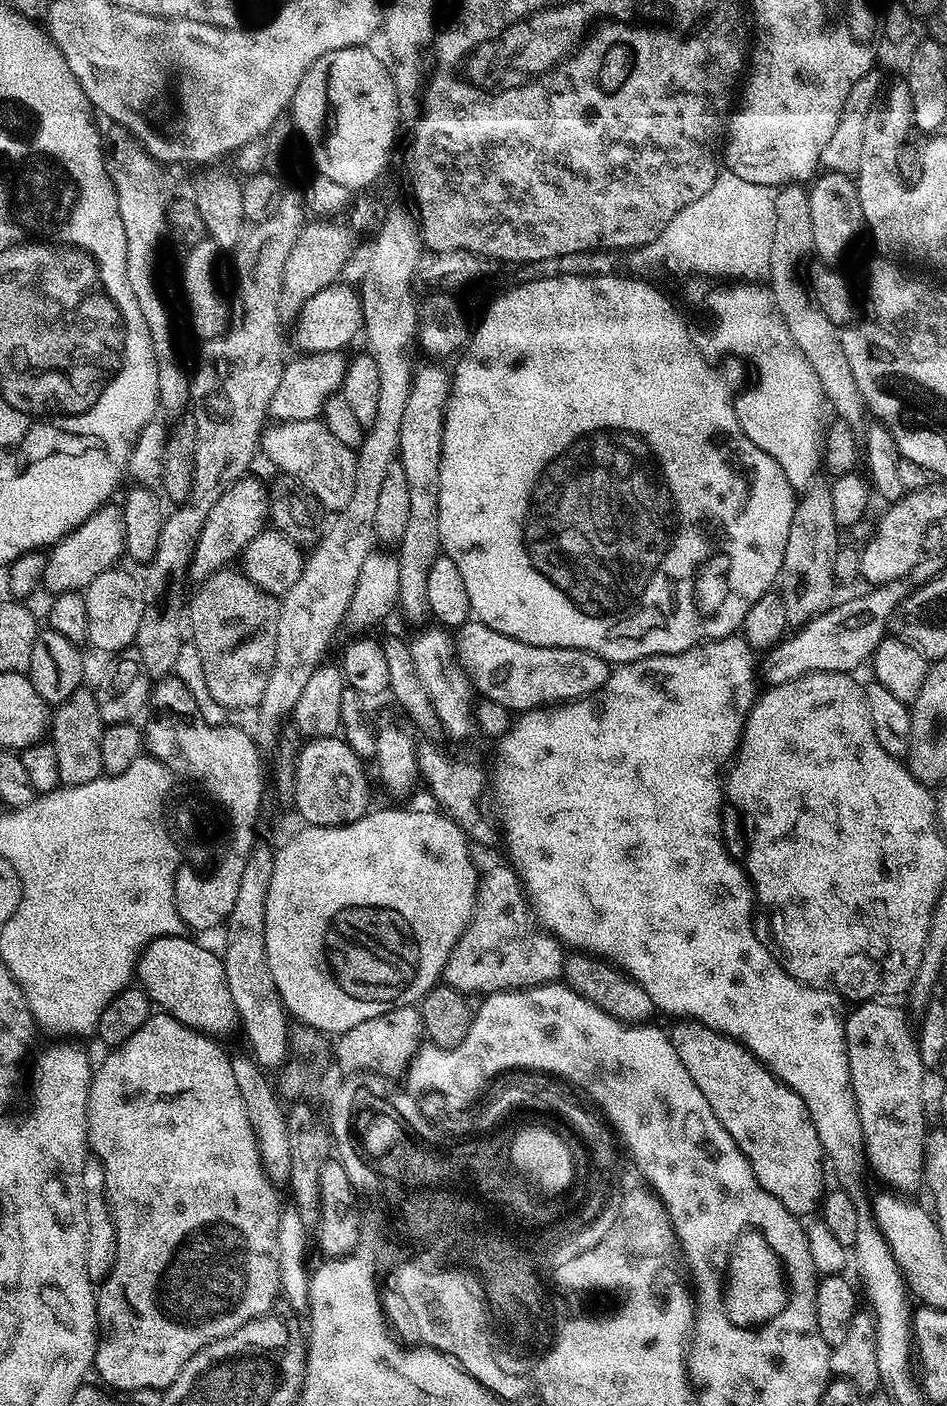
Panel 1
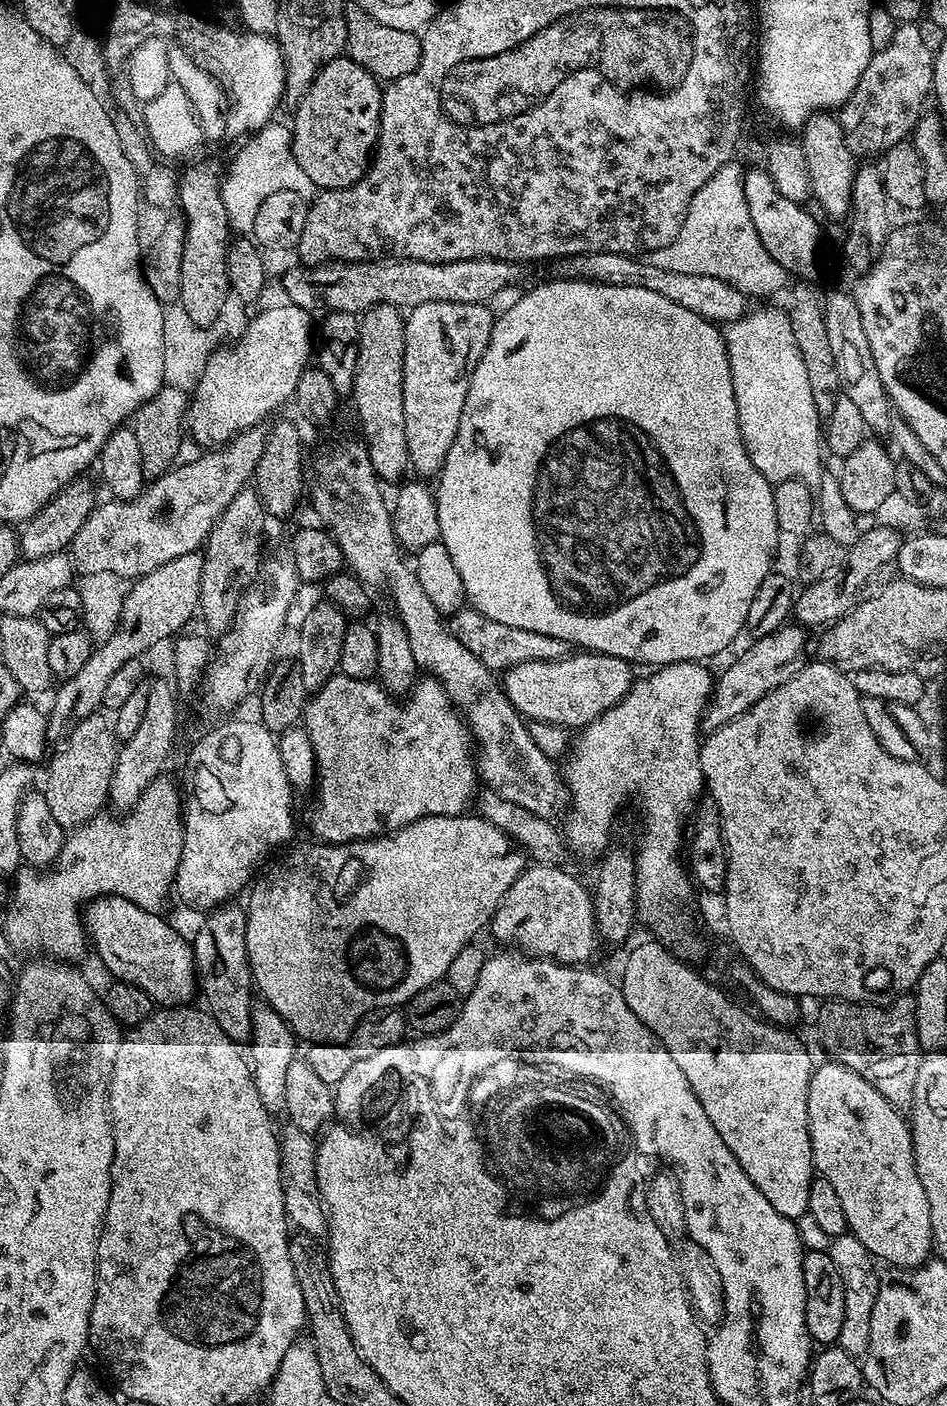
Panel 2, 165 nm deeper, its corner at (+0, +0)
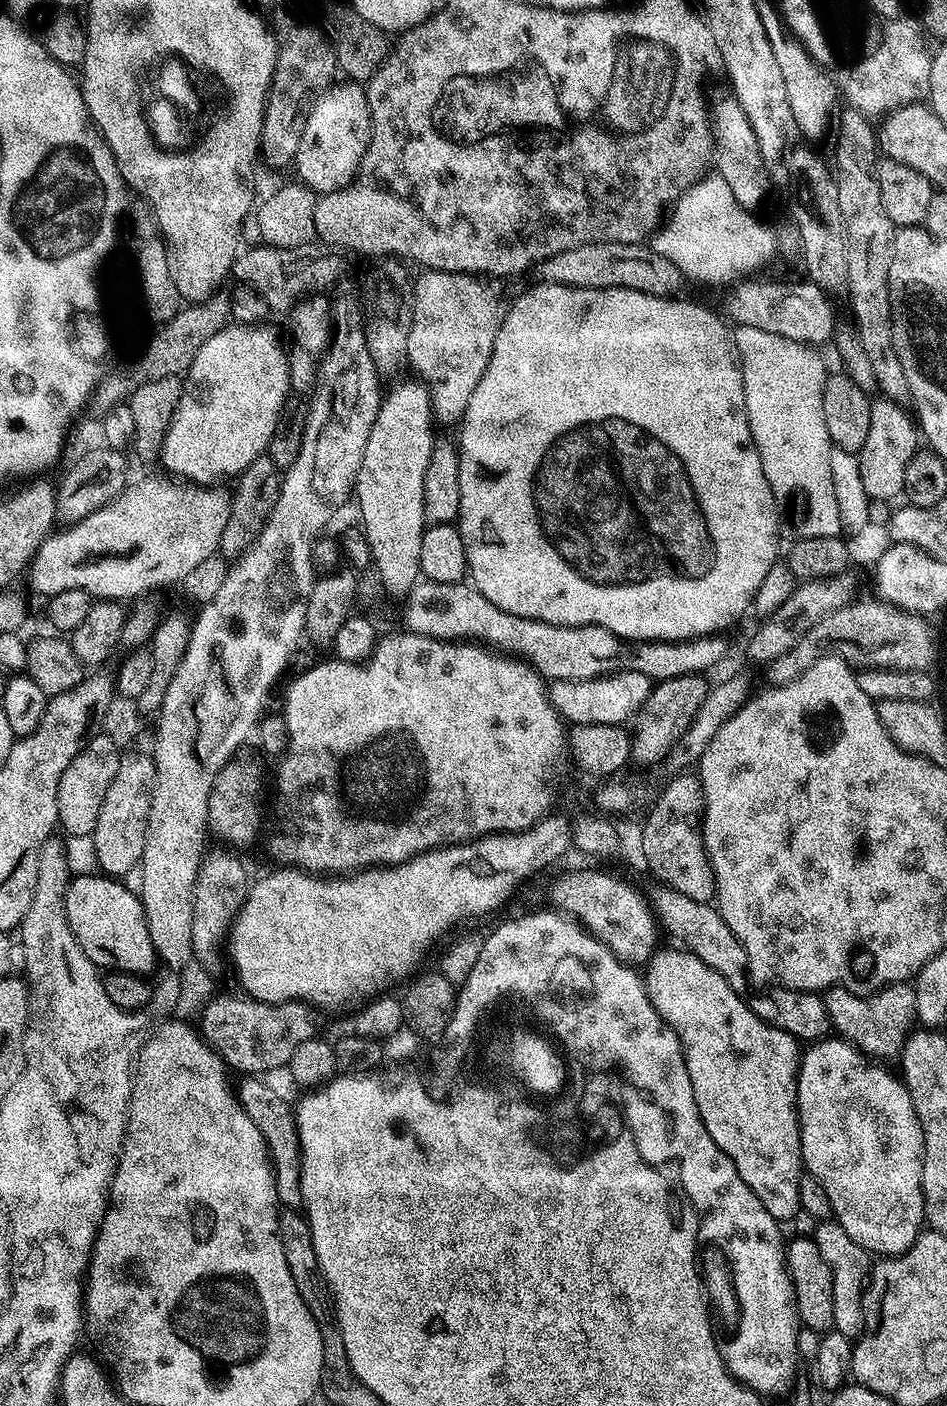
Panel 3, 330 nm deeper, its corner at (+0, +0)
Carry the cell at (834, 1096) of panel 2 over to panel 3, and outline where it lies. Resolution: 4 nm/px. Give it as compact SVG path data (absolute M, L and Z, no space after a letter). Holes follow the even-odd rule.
M821 1038L815 1042L809 1043L803 1049L800 1057L800 1066L796 1074L796 1114L800 1122L800 1158L803 1167L806 1169L807 1175L813 1176L822 1186L822 1190L826 1190L826 1195L830 1198L830 1206L832 1207L832 1214L837 1224L842 1226L842 1230L846 1230L846 1234L850 1234L850 1238L854 1238L854 1242L858 1242L858 1246L862 1246L870 1254L875 1254L880 1258L887 1258L889 1256L899 1256L916 1240L920 1235L922 1229L925 1227L926 1221L924 1219L924 1191L922 1190L922 1166L924 1165L924 1135L922 1134L922 1126L918 1122L918 1114L914 1110L914 1102L908 1093L908 1085L904 1083L899 1075L891 1076L886 1069L883 1068L883 1063L877 1062L875 1059L864 1055L860 1049L848 1043L843 1038Z

